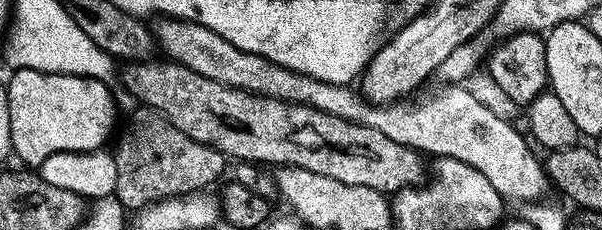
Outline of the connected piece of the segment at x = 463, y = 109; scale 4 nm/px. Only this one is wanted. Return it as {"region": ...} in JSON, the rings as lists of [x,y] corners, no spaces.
{"region":[[[158,19],[161,20],[151,27],[156,46],[166,46],[165,51],[169,54],[166,56],[172,62],[182,63],[187,69],[211,81],[219,81],[219,85],[231,85],[231,89],[243,89],[252,95],[314,107],[323,113],[331,113],[331,117],[343,117],[343,121],[379,129],[383,137],[391,137],[391,141],[399,141],[399,145],[407,145],[426,156],[445,156],[463,161],[473,169],[479,169],[479,173],[483,173],[483,177],[495,185],[506,201],[518,199],[521,205],[529,205],[540,200],[545,190],[550,190],[551,180],[545,174],[542,160],[537,160],[536,153],[529,148],[530,140],[524,134],[521,136],[503,116],[496,115],[483,100],[476,99],[468,91],[468,86],[446,86],[446,91],[421,103],[398,101],[374,105],[352,86],[319,81],[287,69],[267,57],[247,53],[231,45],[231,41],[219,37],[219,33],[191,19]]]}

